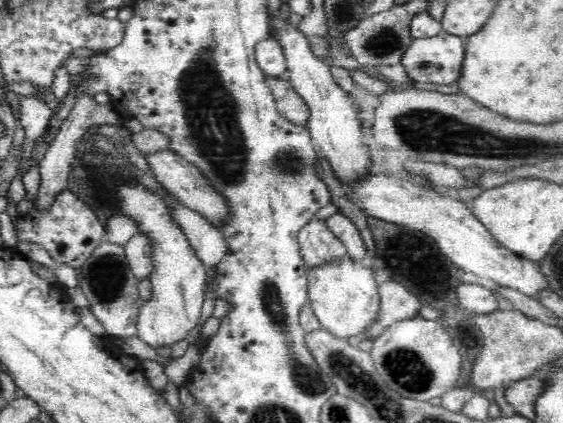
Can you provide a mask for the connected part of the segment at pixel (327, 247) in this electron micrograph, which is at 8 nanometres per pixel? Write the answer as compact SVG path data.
M313 218L297 235L308 269L347 256L344 242L328 227L327 220Z

